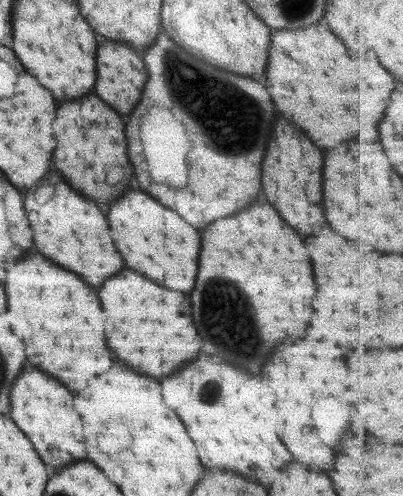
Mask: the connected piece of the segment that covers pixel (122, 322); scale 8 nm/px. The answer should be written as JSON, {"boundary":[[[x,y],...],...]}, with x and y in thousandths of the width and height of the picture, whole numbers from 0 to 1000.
{"boundary":[[[303,544],[253,573],[243,585],[243,605],[253,629],[263,633],[263,653],[298,665],[298,673],[258,673],[268,702],[328,750],[402,766],[486,722],[501,685],[491,681],[471,641],[462,593],[422,589],[377,573],[357,556]]]}

